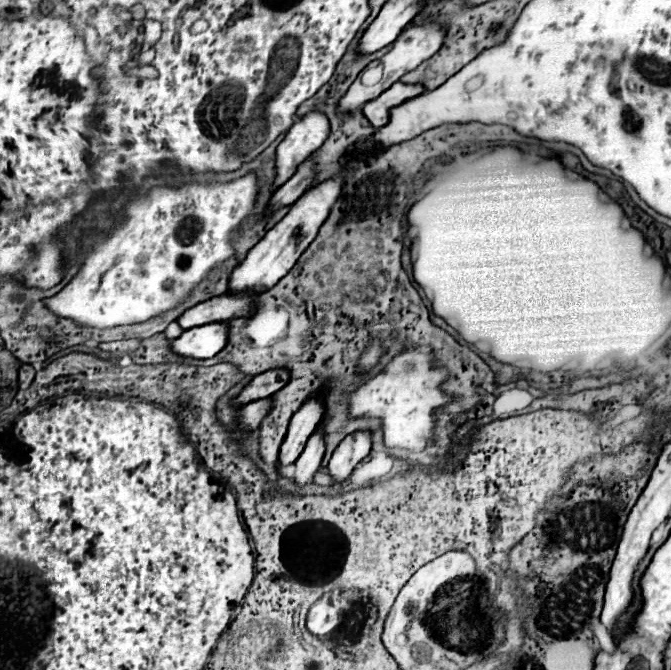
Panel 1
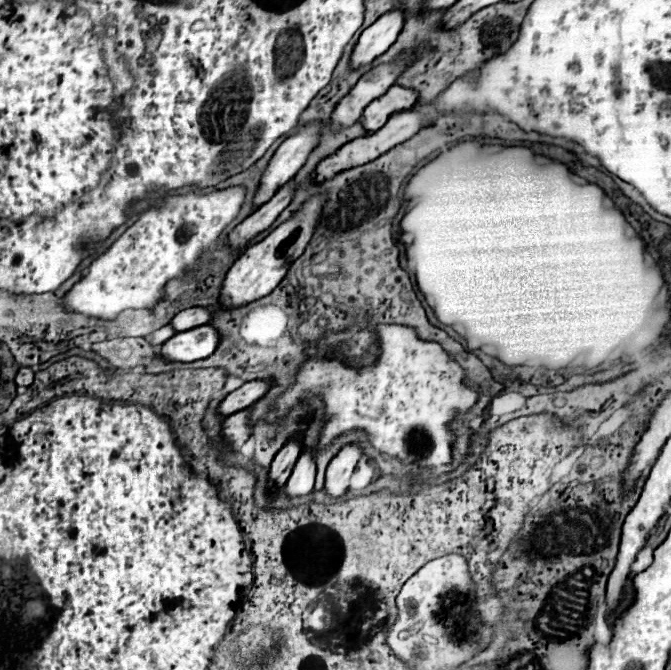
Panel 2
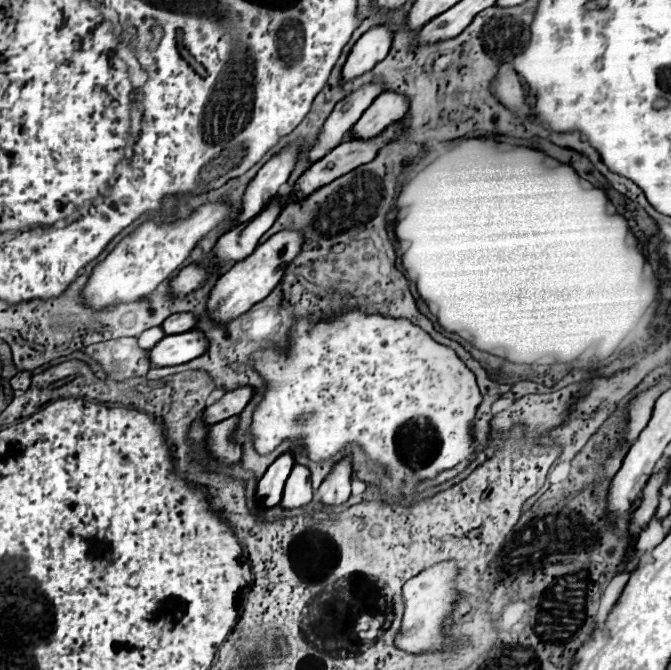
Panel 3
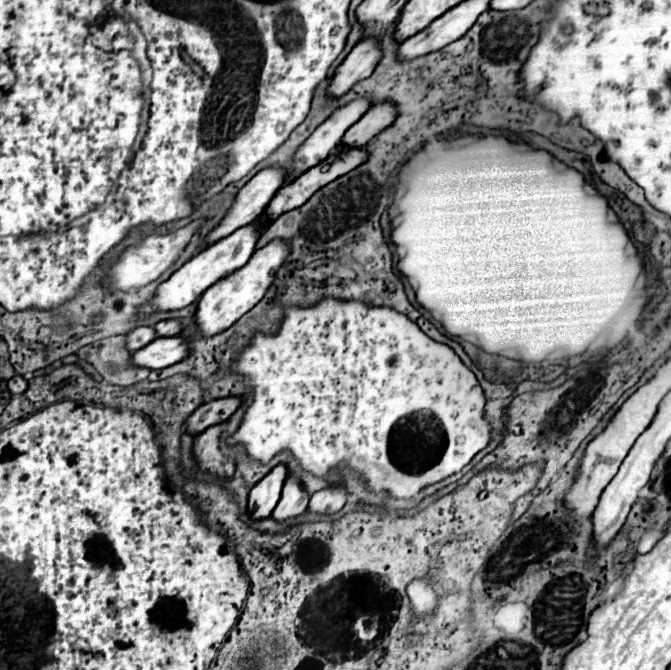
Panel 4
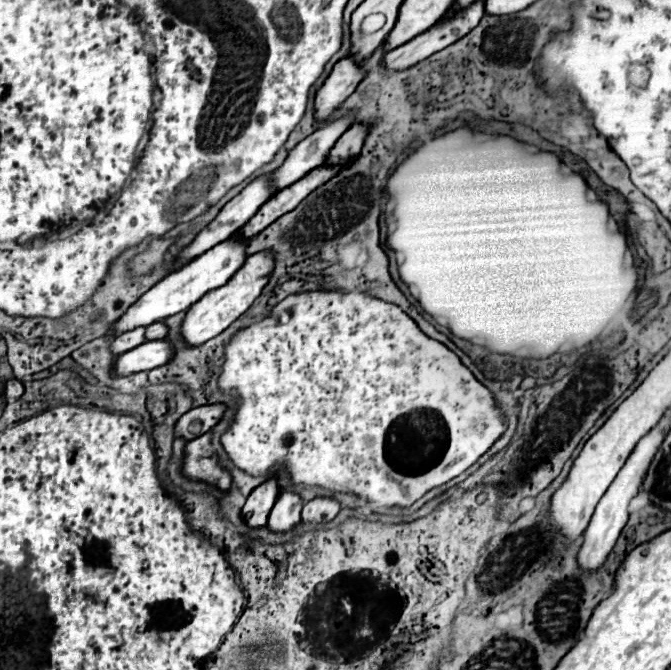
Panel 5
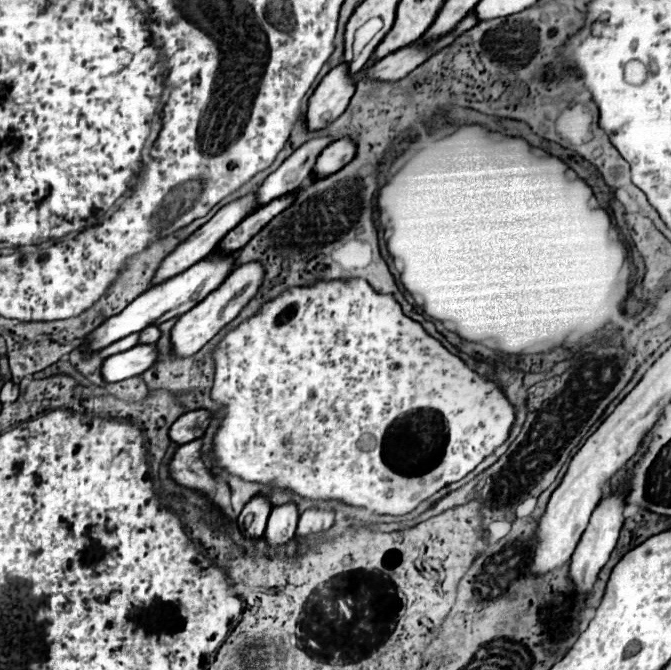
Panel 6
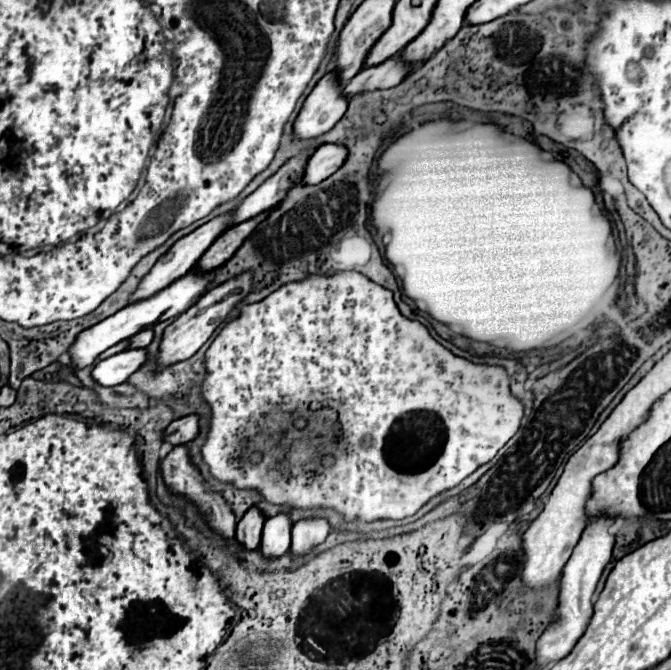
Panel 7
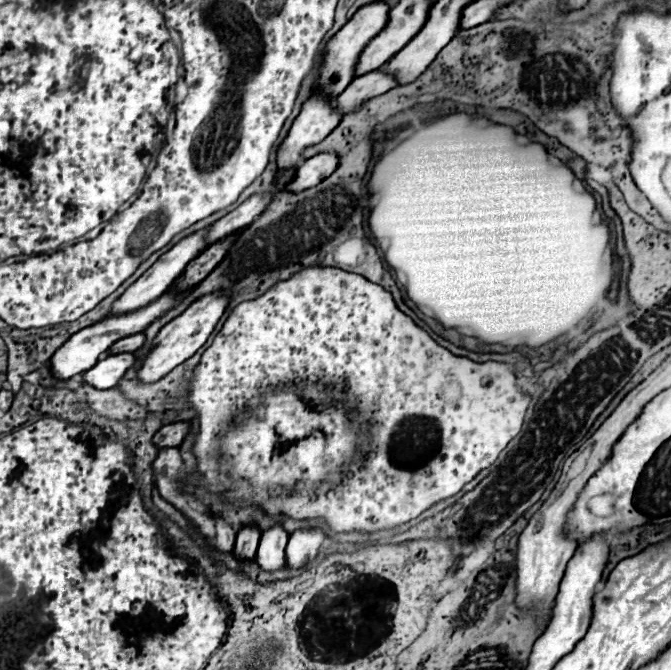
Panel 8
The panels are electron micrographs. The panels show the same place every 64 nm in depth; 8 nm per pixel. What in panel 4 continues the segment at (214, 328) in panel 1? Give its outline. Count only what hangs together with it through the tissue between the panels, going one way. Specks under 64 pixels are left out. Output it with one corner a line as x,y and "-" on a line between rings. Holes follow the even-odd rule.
170,336
170,338
156,338
152,346
136,350
132,362
142,368
160,370
182,362
184,358
188,358
188,354
190,354
190,342
182,336

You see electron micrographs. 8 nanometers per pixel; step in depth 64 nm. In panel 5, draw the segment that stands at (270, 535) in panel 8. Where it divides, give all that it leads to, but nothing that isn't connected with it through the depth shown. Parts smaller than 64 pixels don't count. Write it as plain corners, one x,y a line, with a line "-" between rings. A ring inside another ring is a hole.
282,492
280,498
276,500
270,518
268,518
268,526
274,532
286,532
292,530
298,522
300,522
300,512
302,512
304,500
296,494
296,492

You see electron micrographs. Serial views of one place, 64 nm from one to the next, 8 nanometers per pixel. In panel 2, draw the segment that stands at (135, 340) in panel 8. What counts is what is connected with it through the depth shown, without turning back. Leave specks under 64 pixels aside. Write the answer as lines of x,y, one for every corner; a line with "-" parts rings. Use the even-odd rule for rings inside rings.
202,306
188,308
188,310
182,310
180,314
176,314
170,324
174,326
174,330
186,332
186,330
192,330
192,328
196,328
200,324
208,324
214,318
214,314
216,314
214,310
202,308

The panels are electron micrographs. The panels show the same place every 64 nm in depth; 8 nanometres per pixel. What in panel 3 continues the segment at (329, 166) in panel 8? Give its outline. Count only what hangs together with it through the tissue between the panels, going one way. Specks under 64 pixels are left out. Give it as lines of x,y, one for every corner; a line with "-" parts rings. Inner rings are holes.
384,92
380,94
372,106
362,114
362,118
352,128
352,138
374,138
384,130
384,126
390,126
392,122
406,116
410,108
410,100
400,92

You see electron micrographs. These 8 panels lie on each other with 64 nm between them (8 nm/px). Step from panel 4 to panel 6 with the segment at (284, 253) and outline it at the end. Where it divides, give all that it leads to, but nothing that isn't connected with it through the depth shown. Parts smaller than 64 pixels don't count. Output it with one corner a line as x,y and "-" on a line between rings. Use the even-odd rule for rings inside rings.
246,262
244,266
236,268
220,286
220,290
214,290
212,294
208,294
208,298
204,298
204,302
198,302
198,306
178,318
176,326
172,328
172,350
178,356
190,356
198,352
210,338
214,338
226,324
230,324
242,312
242,308
256,296
262,278
264,266
260,266
260,262

